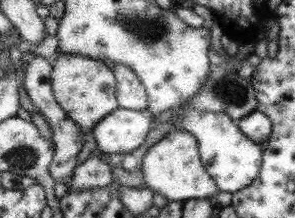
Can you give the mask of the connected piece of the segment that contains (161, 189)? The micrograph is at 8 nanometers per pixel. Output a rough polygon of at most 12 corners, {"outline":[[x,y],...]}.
{"outline":[[174,128],[140,159],[166,201],[208,199],[219,186],[193,134]]}

